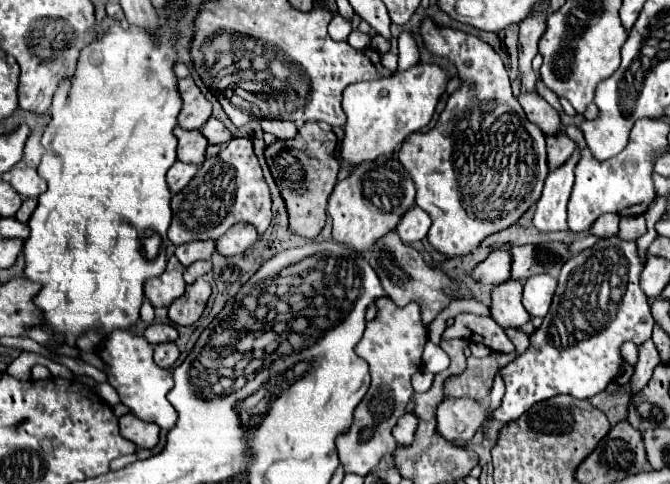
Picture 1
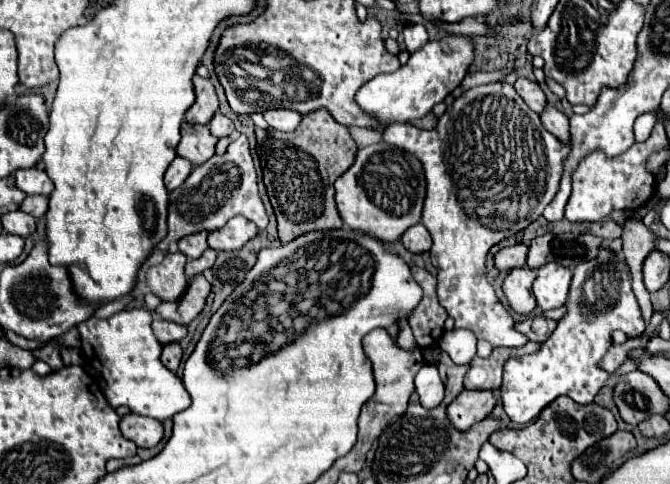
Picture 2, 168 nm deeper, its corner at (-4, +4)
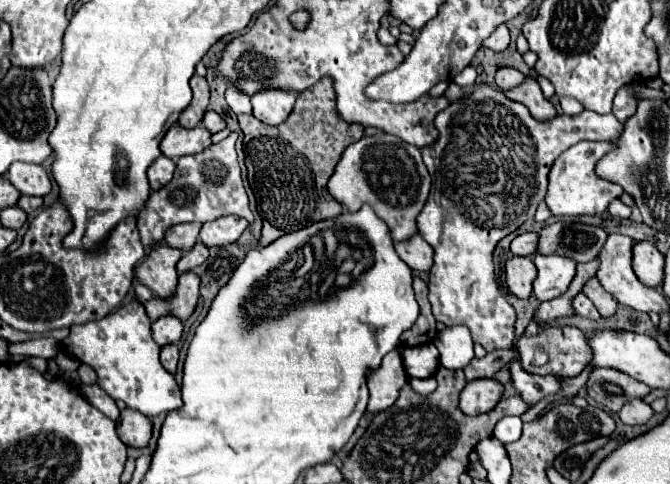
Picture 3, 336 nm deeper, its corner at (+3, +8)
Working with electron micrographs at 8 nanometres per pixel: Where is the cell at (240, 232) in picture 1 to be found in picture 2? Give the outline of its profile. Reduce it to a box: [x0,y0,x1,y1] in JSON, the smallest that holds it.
[207,217,257,251]

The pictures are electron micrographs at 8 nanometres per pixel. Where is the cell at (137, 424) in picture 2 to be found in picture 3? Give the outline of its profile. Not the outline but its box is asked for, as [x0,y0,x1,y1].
[116,409,152,447]

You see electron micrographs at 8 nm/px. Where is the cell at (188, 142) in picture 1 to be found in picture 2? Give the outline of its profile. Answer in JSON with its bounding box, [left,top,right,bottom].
[177,123,217,165]

